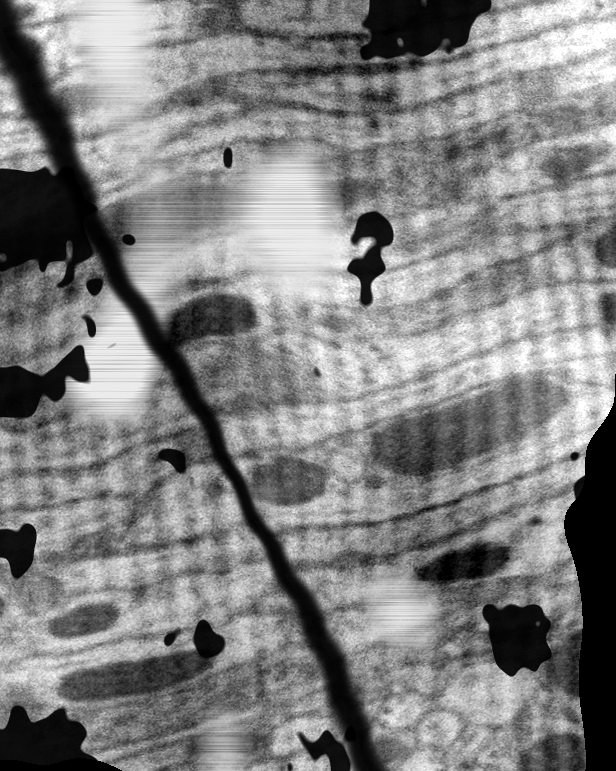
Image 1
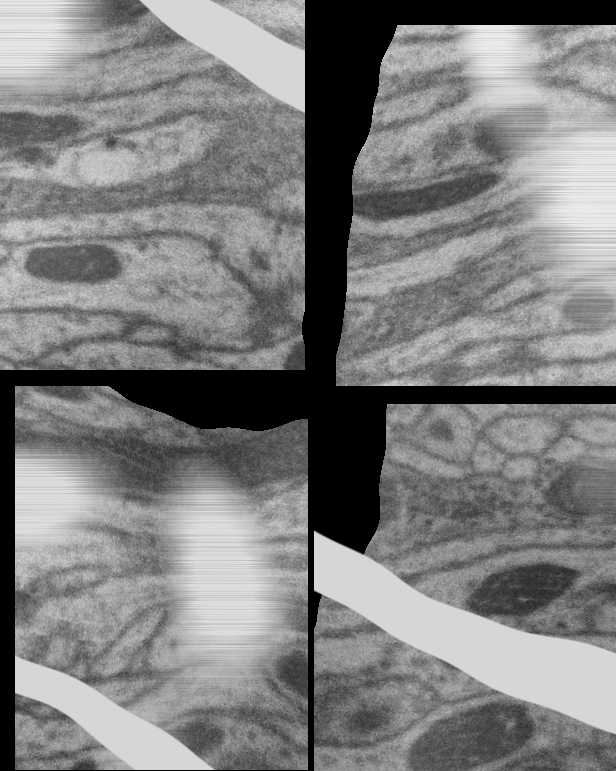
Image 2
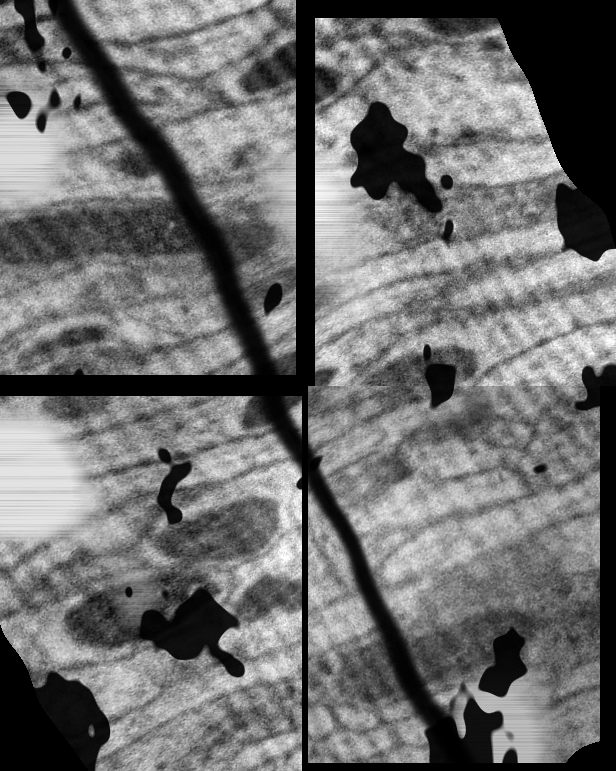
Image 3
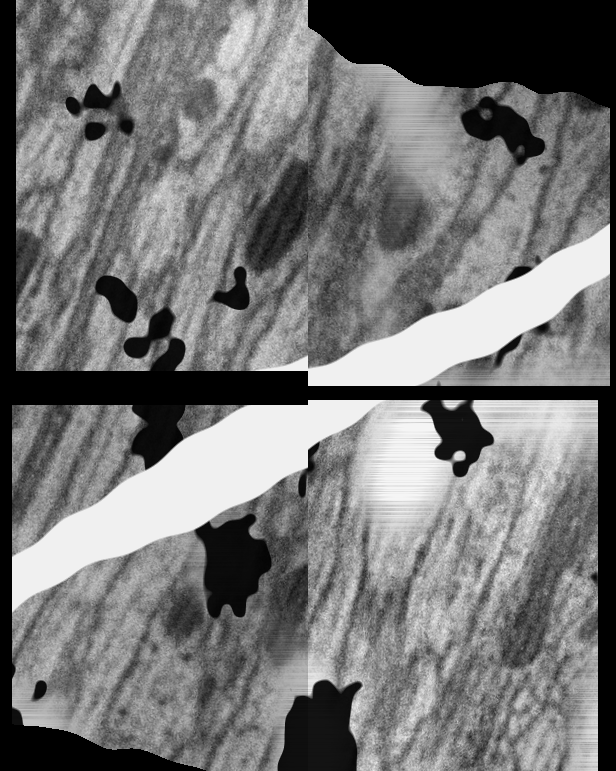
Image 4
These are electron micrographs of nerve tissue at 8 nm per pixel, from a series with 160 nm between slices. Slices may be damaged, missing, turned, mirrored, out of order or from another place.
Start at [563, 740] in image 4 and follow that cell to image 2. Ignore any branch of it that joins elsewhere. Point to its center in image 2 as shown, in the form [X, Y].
[530, 435]

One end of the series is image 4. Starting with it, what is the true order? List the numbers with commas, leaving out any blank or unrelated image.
4, 2, 3, 1

